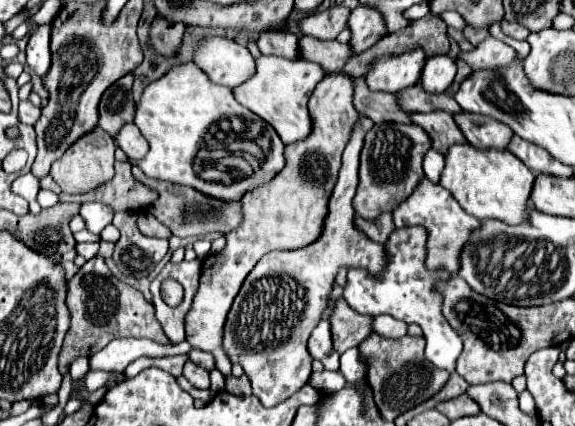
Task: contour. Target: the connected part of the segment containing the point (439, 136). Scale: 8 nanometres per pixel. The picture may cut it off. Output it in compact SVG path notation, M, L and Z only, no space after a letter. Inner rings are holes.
M429 111L429 113L409 113L411 123L425 129L431 137L431 147L439 153L447 153L447 149L455 143L465 143L463 133L453 123L453 117L447 111Z

